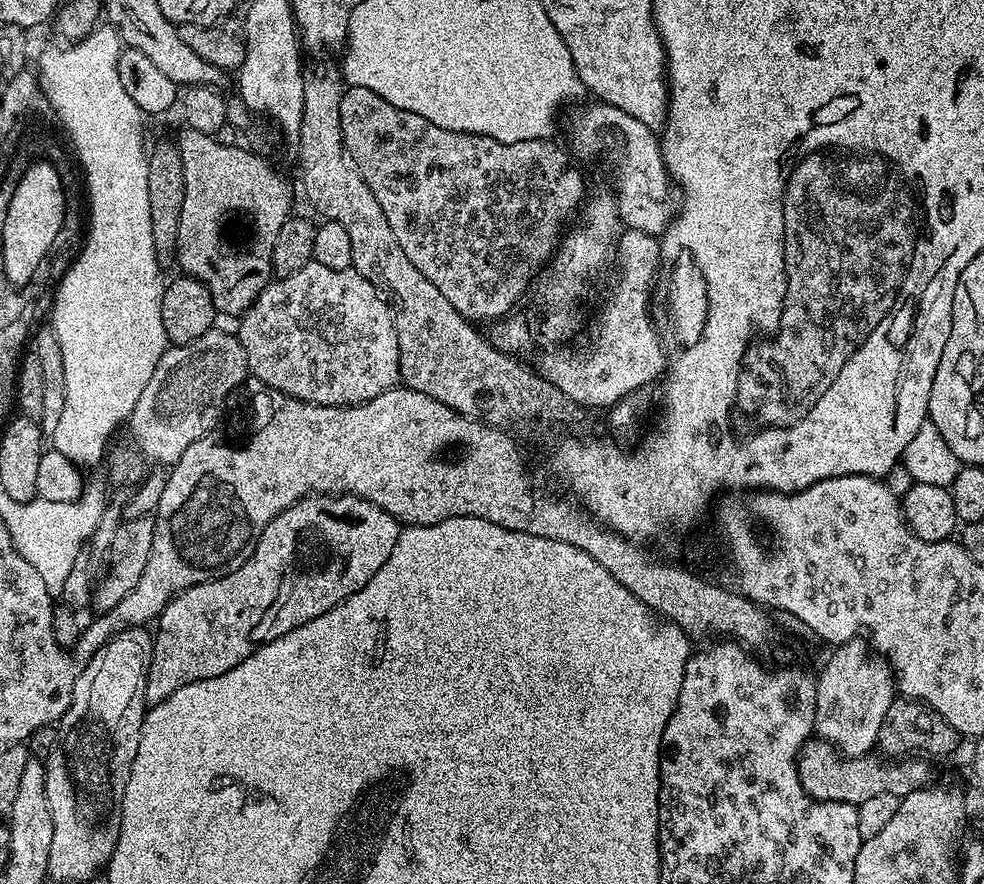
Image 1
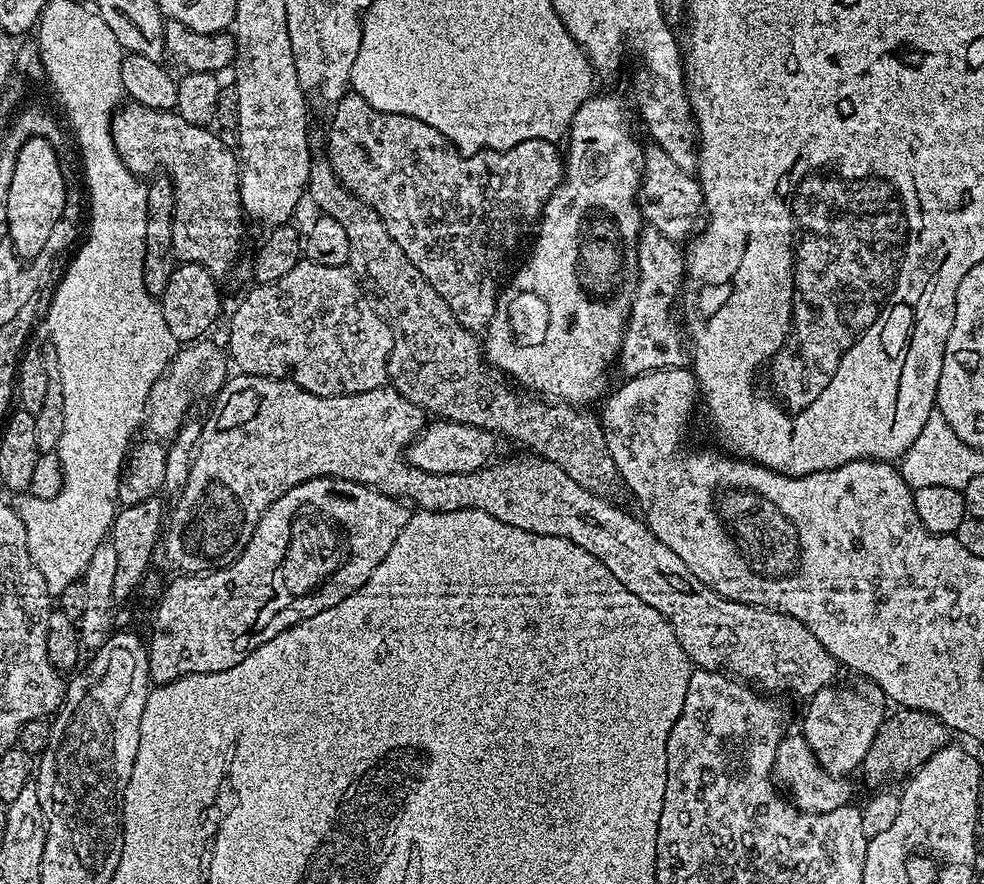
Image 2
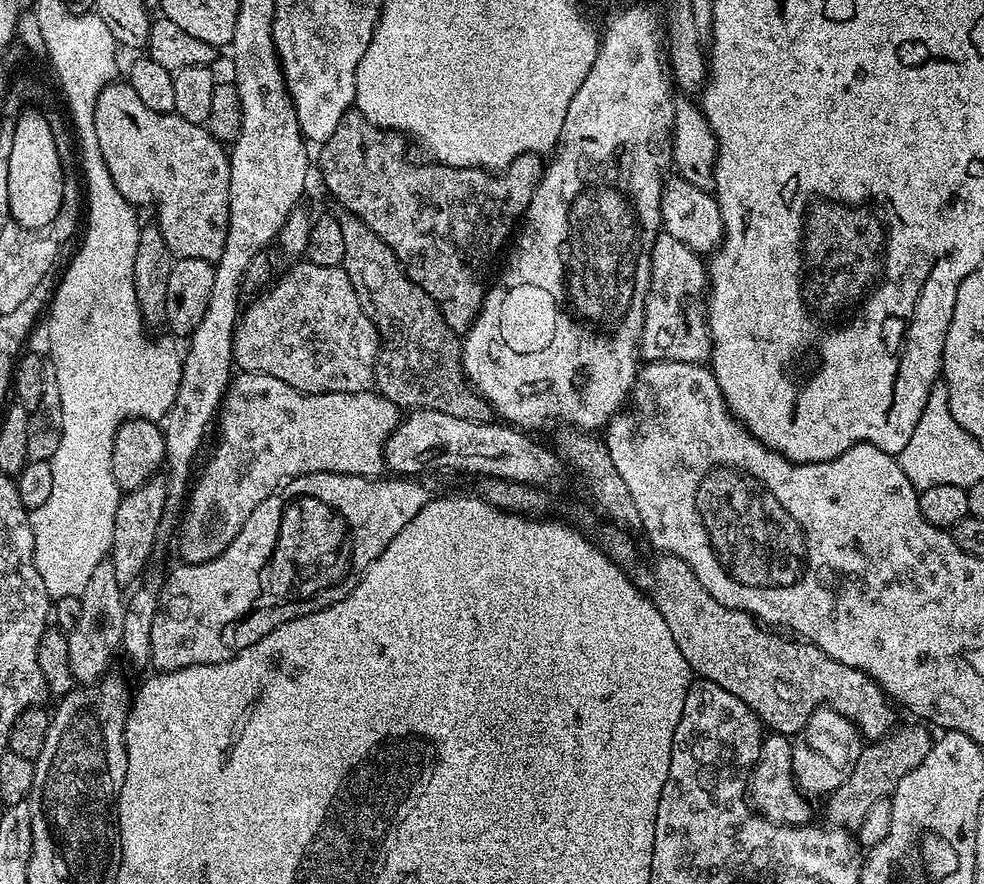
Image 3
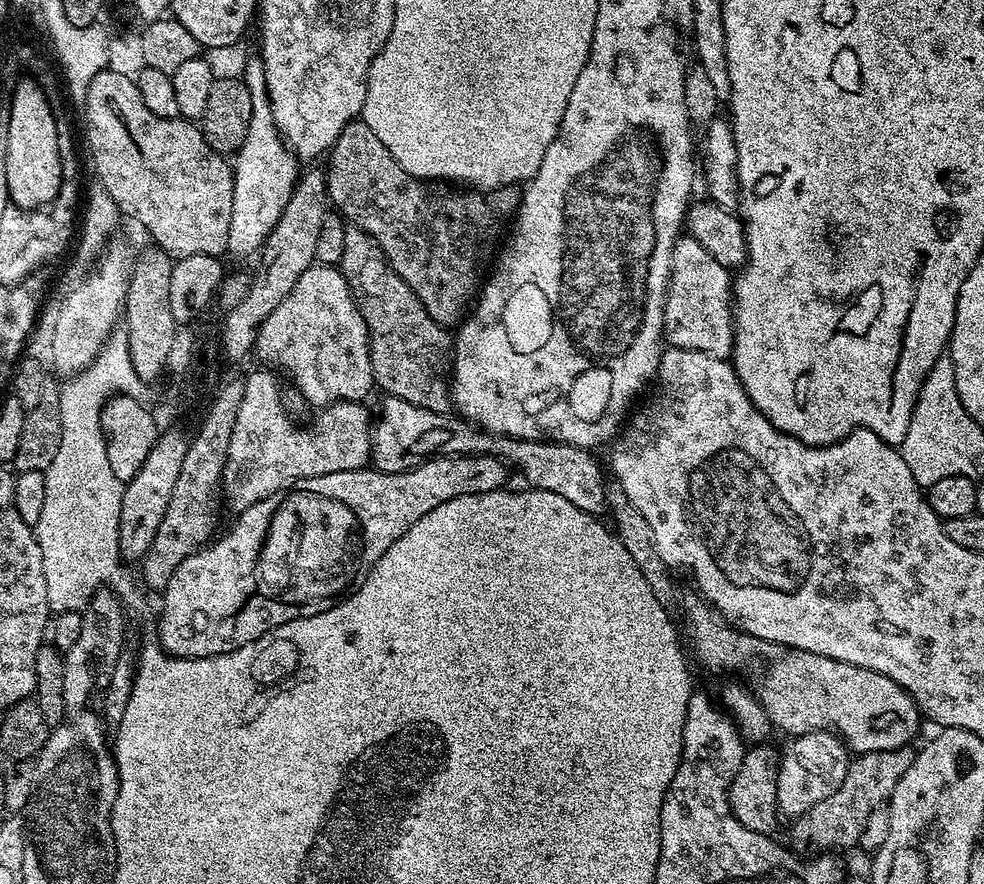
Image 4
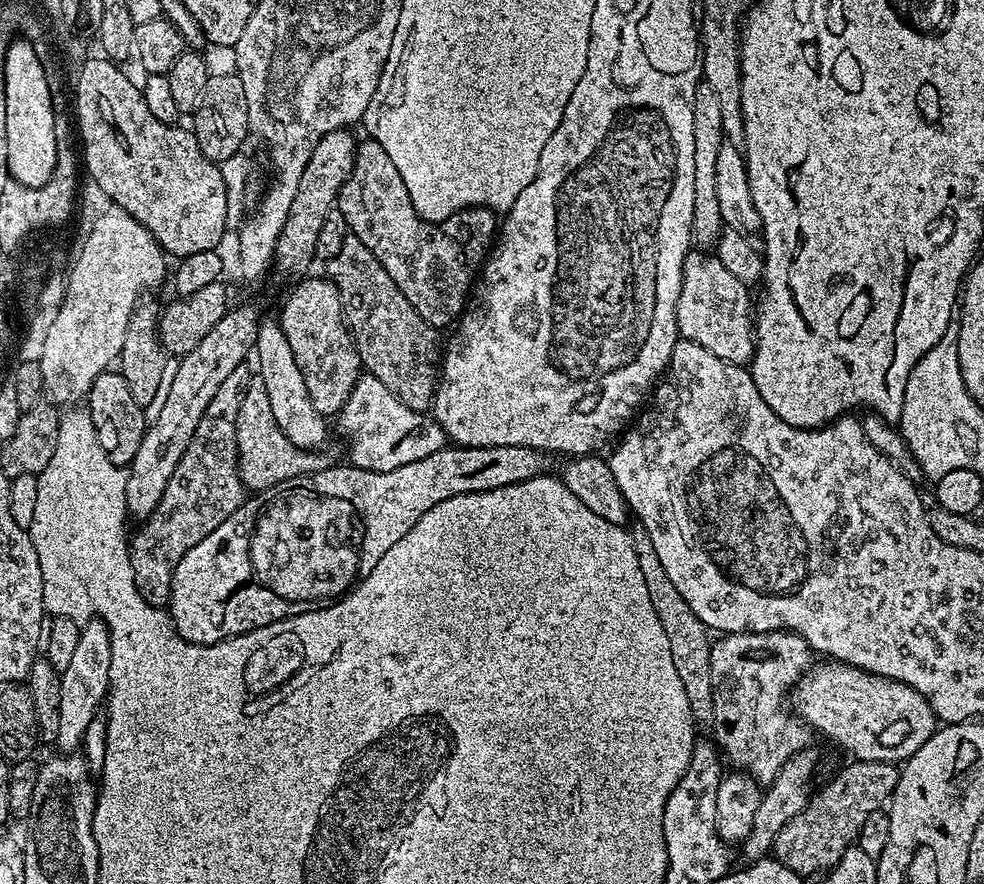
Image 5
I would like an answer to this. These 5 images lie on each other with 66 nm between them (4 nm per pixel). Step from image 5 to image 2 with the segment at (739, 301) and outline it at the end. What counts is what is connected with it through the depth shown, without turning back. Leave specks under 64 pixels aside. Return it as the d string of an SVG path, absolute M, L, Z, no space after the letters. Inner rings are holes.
M647 226L641 227L640 229L640 238L636 242L636 290L634 293L634 299L632 302L632 313L628 315L628 325L624 327L624 345L620 347L620 354L618 357L619 363L622 365L624 363L624 373L625 377L629 376L641 376L642 374L646 374L647 372L653 372L656 368L682 368L685 367L686 360L684 360L684 352L686 356L686 348L683 348L680 345L680 332L676 329L676 324L672 321L672 303L676 300L676 295L680 292L680 284L685 283L686 280L686 265L684 262L684 252L682 251L681 245L677 243L675 240L671 240L670 238L666 238L664 235L658 231L656 228L649 228Z

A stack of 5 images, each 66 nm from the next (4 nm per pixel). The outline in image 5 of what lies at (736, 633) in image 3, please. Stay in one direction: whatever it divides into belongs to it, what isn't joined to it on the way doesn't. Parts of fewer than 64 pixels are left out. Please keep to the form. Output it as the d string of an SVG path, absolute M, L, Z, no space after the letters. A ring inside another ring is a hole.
M820 663L800 677L790 693L790 700L795 715L813 733L829 736L838 747L849 752L849 757L899 765L936 733L938 721L934 710L918 690L852 664Z

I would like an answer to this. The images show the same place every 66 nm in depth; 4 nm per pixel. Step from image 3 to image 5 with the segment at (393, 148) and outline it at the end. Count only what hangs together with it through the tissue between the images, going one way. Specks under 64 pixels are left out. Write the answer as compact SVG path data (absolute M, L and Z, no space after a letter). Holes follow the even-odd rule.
M371 138L361 139L357 143L352 169L340 188L336 207L340 209L342 218L346 218L349 233L359 238L362 246L366 246L366 250L370 250L370 254L374 254L374 258L382 262L386 274L394 278L394 286L398 286L398 290L406 294L410 306L414 306L414 310L422 314L428 325L443 330L459 321L469 303L468 291L475 280L477 283L498 235L498 216L493 209L461 208L440 224L429 224L428 221L421 220L410 202L410 194L406 190L406 184L402 182L402 174L398 174L394 162L390 162L390 154L386 154L379 142Z

